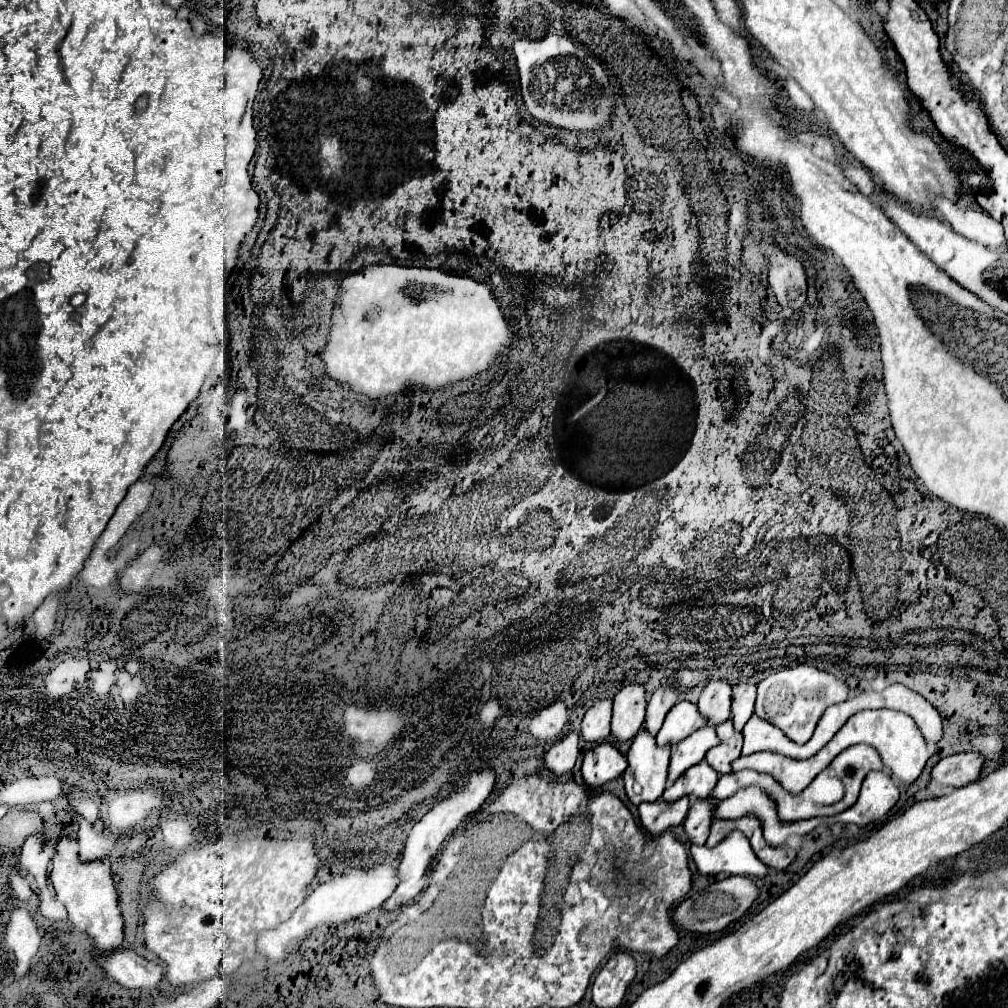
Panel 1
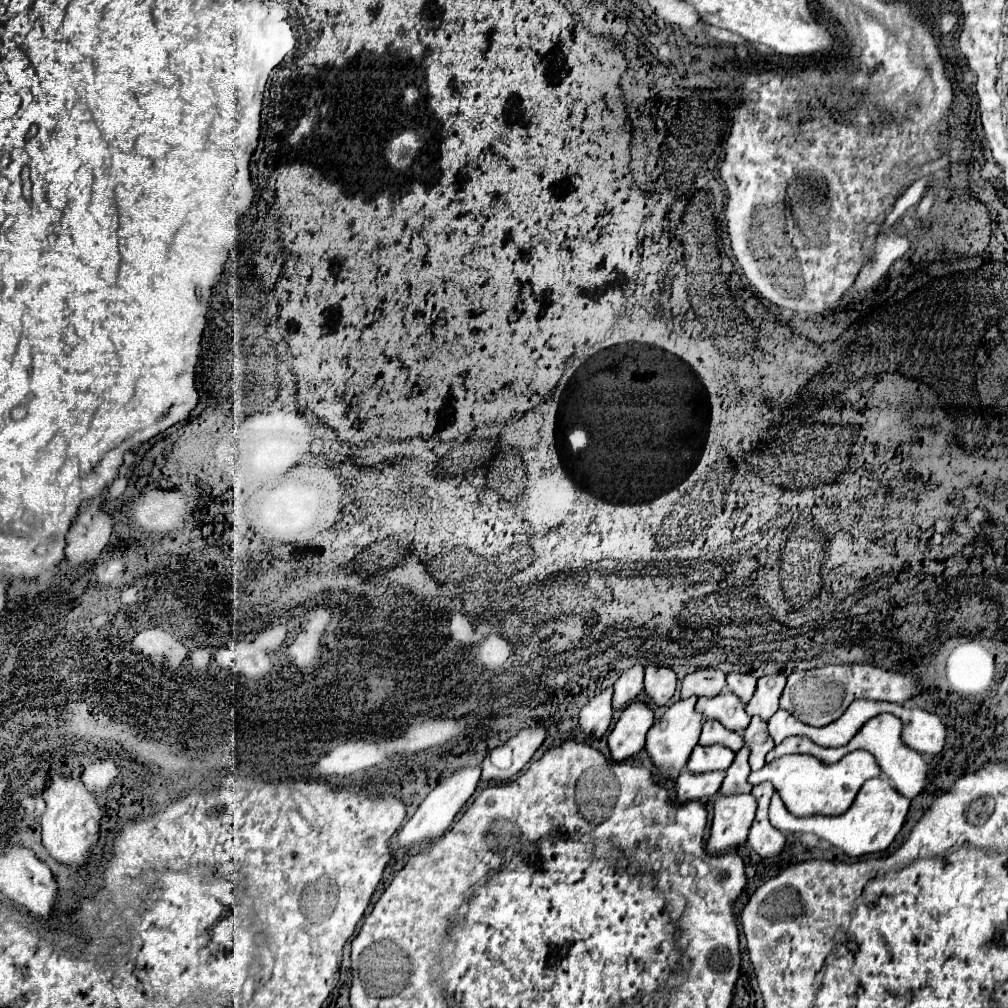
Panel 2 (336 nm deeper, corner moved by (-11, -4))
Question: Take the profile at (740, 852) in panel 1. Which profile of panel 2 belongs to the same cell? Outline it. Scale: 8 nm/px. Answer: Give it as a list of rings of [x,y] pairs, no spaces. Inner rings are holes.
[[[718,794],[714,802],[714,820],[708,840],[710,852],[724,852],[740,846],[748,838],[756,814],[756,798],[752,794]]]

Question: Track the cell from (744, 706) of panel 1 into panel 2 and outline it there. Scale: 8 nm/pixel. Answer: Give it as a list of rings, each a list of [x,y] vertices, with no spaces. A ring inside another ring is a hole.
[[[782,674],[762,676],[758,680],[758,688],[752,700],[746,704],[746,712],[750,716],[760,716],[762,720],[770,720],[772,714],[778,710],[778,700],[782,696],[784,686],[786,686],[786,676]]]

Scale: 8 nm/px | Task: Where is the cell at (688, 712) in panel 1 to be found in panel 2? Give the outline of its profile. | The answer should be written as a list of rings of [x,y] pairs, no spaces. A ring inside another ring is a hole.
[[[722,692],[714,698],[698,698],[696,708],[704,714],[704,718],[720,720],[728,730],[744,732],[744,728],[748,728],[750,724],[750,716],[744,710],[744,702],[732,692]]]

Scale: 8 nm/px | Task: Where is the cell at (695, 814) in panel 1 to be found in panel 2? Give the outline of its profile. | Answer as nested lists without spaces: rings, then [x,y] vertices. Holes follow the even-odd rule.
[[[742,746],[740,752],[736,752],[734,762],[726,770],[726,778],[724,778],[722,788],[720,788],[722,794],[742,794],[742,792],[752,790],[752,784],[748,784],[748,774],[750,774],[748,754],[750,754],[748,746]]]

